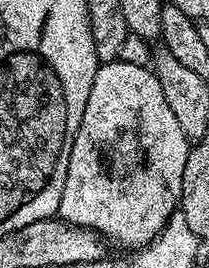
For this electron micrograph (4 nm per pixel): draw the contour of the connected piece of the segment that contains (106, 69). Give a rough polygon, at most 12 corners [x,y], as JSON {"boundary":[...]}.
{"boundary":[[98,65],[61,221],[136,252],[191,139],[149,66]]}

